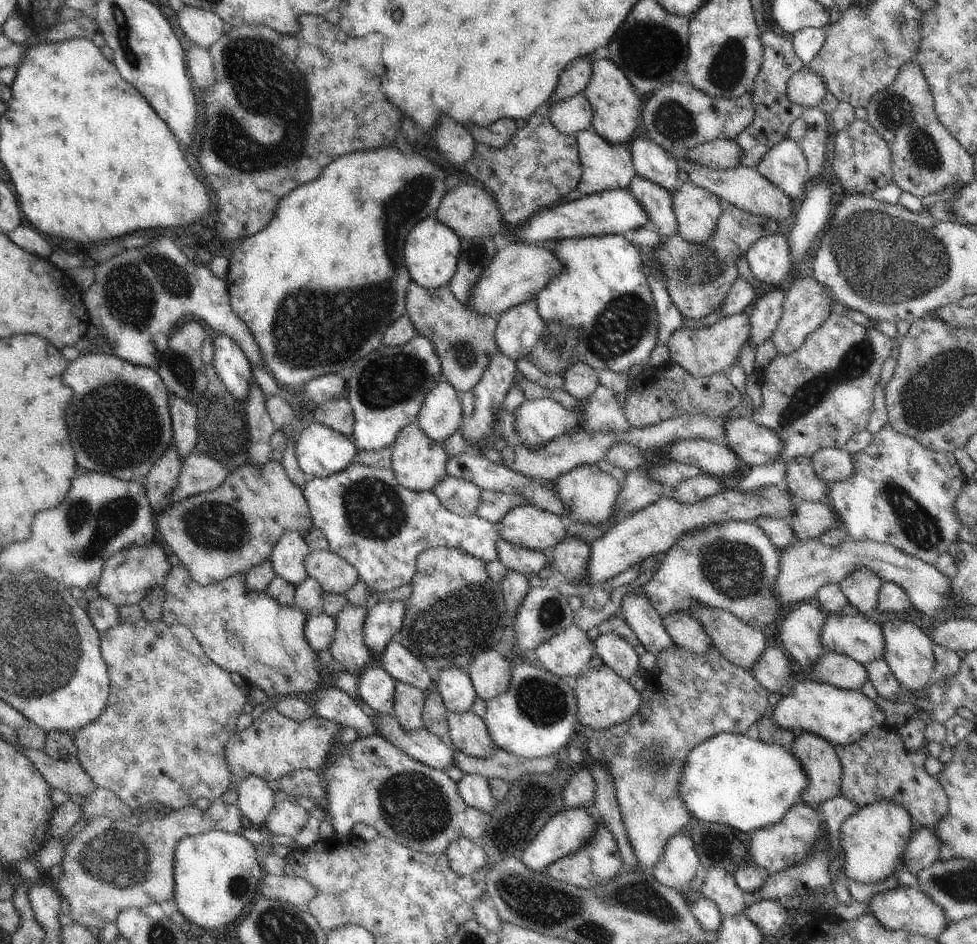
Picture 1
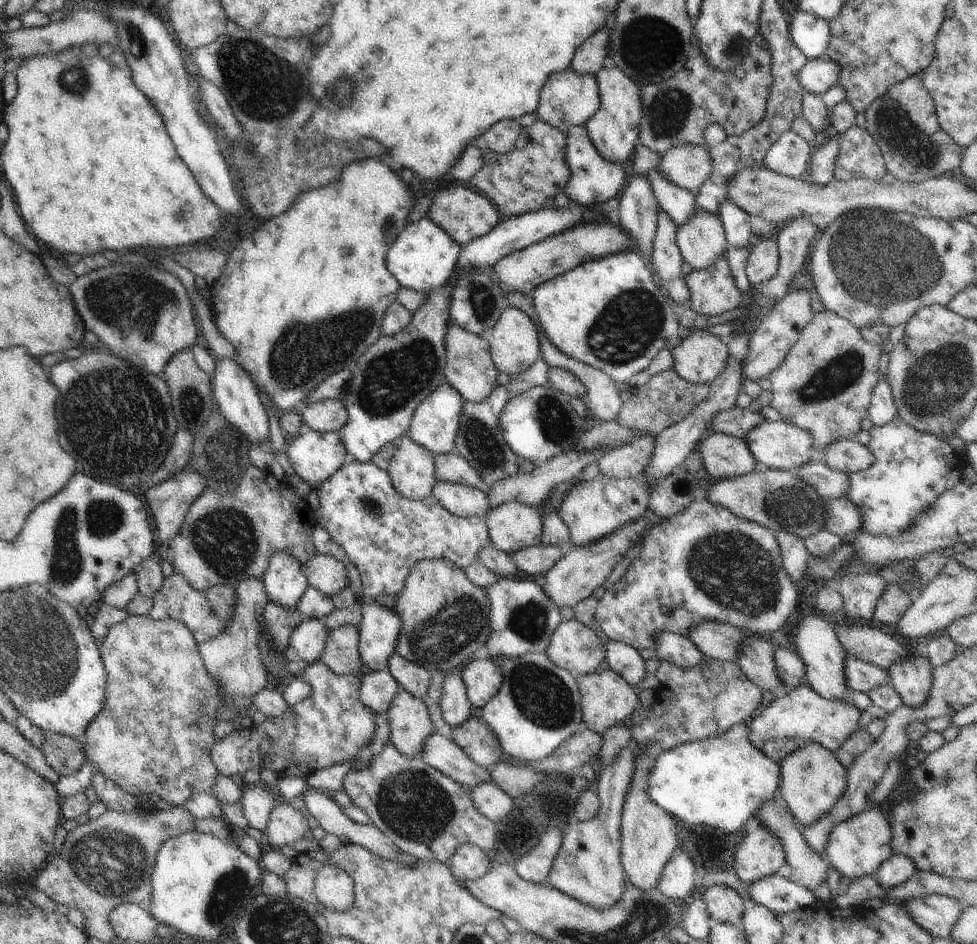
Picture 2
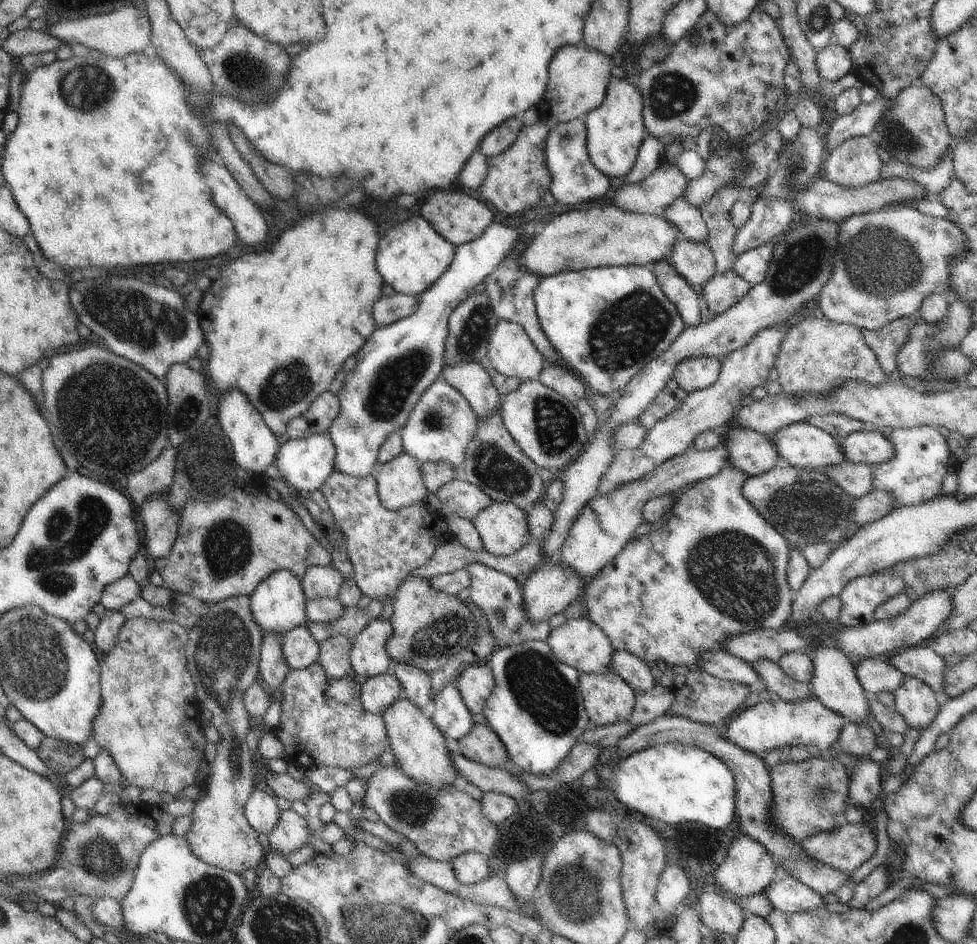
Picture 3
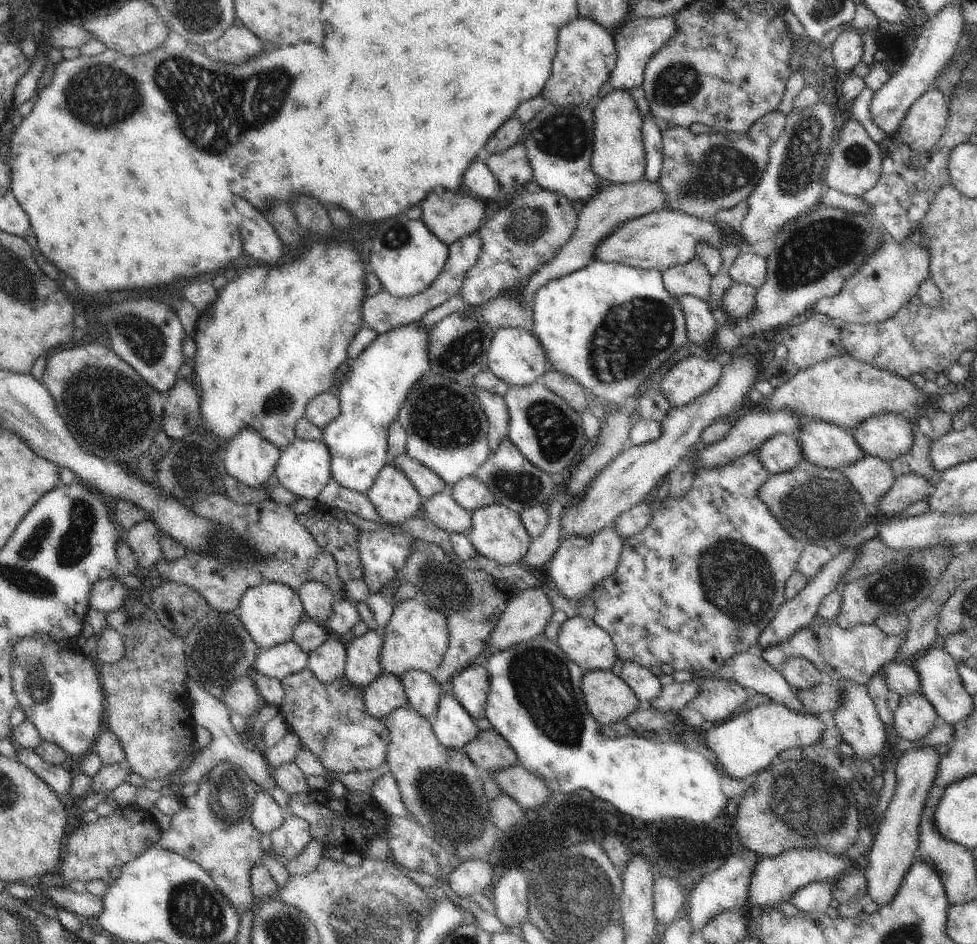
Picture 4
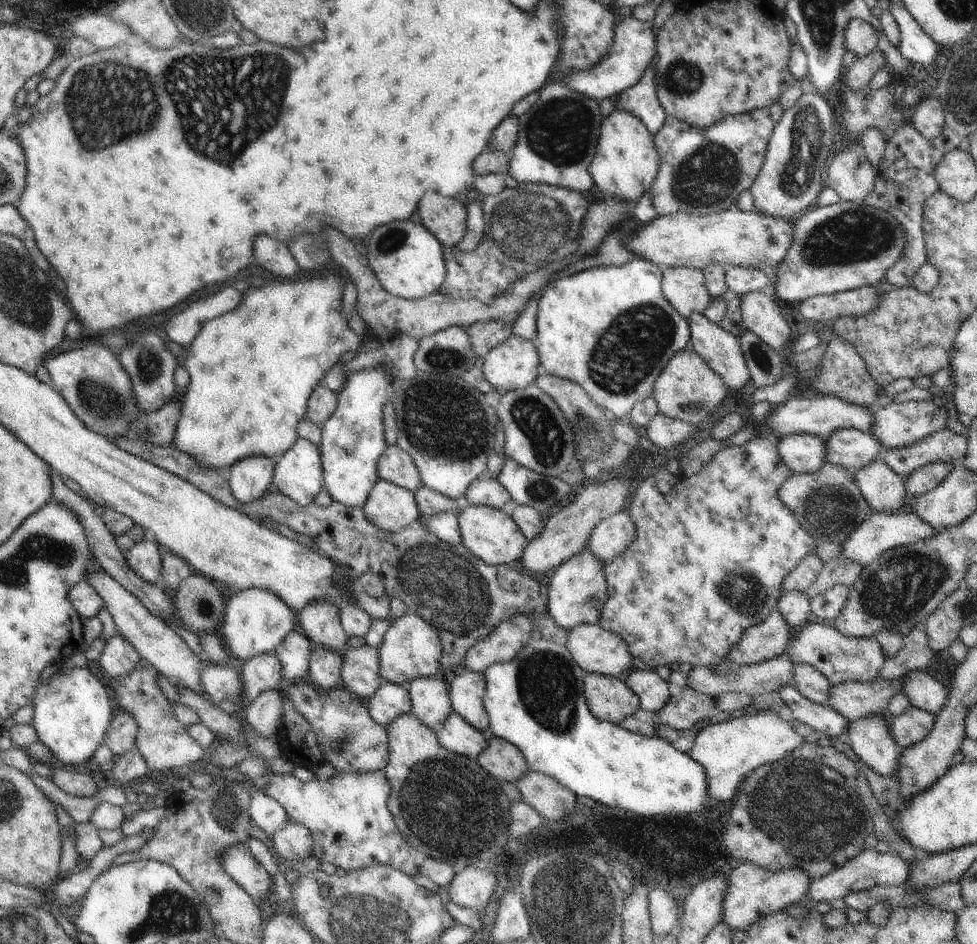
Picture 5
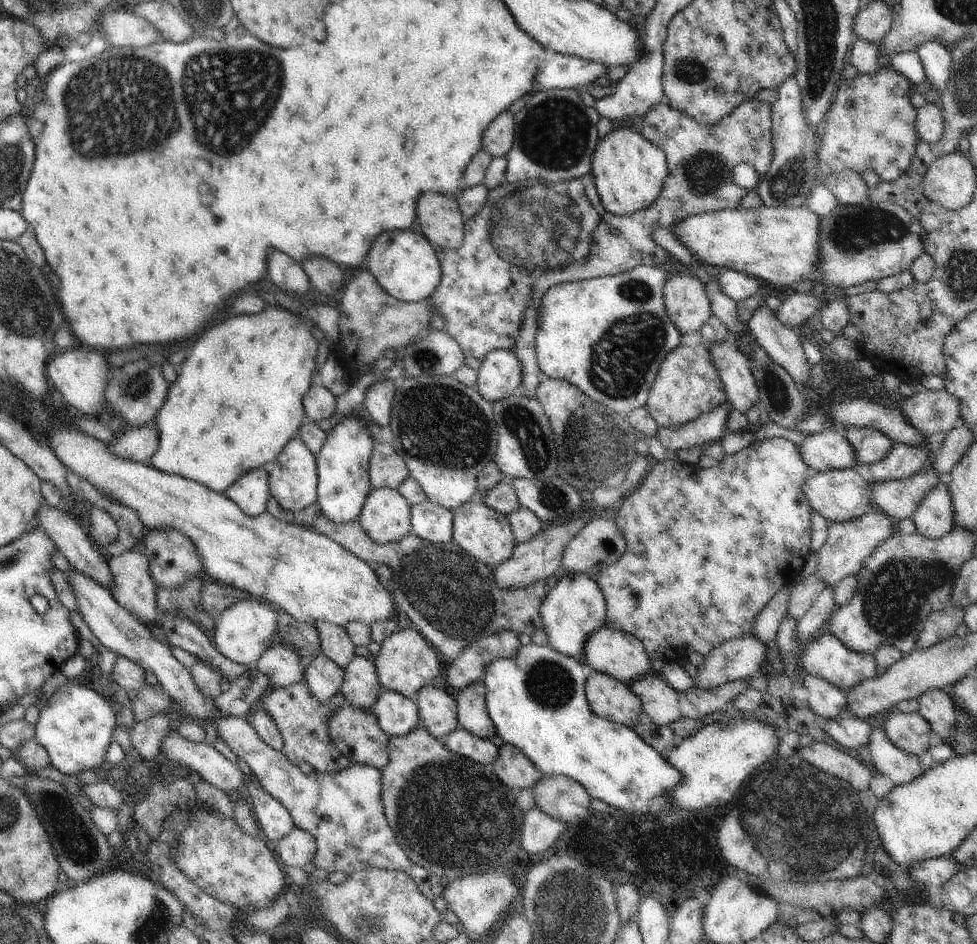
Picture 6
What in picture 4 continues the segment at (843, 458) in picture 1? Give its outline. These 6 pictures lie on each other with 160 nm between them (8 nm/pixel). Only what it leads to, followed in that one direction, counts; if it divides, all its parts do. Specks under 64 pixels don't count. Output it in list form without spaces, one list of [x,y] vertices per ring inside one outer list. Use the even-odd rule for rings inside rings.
[[[886,412],[870,416],[852,432],[864,454],[892,463],[914,444],[915,422],[906,414]]]

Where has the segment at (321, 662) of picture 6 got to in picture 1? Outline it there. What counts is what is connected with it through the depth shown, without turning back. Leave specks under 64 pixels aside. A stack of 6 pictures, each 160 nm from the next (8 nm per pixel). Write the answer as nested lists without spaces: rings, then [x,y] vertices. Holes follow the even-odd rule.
[[[349,604],[335,618],[334,642],[329,650],[336,663],[352,675],[360,674],[371,664],[371,654],[363,640],[363,627],[369,609]]]

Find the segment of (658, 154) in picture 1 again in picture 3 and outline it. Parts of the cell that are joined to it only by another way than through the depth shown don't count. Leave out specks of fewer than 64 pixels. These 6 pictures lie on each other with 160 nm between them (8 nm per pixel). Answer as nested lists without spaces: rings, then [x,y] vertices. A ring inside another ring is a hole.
[[[676,198],[663,214],[664,218],[676,226],[683,237],[690,242],[704,242],[709,239],[706,222],[702,219],[698,208],[692,206],[686,198]]]

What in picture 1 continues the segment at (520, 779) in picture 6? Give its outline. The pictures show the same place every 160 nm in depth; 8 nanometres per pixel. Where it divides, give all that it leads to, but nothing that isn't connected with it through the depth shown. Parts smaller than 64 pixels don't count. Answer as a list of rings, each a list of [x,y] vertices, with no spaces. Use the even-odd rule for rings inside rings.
[[[473,711],[464,714],[447,714],[449,735],[447,739],[455,749],[466,756],[490,758],[498,749],[484,720]]]

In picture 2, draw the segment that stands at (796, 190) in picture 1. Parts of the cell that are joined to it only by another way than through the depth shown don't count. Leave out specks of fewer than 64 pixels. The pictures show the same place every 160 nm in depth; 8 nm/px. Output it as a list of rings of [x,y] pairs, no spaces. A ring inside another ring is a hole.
[[[793,129],[784,132],[768,150],[763,168],[783,176],[800,178],[814,154],[813,143],[806,141]]]

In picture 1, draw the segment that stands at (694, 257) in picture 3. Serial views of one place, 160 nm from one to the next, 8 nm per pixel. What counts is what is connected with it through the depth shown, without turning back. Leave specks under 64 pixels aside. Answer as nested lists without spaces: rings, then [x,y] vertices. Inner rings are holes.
[[[689,181],[675,192],[672,202],[680,236],[690,244],[706,246],[716,236],[723,201]]]

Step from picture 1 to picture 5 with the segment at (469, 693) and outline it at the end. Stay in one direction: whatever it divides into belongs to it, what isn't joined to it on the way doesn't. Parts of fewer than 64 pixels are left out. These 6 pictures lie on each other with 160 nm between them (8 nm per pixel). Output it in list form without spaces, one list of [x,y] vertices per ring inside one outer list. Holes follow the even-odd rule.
[[[456,711],[450,714],[436,733],[438,742],[443,747],[471,759],[476,759],[489,745],[483,734]]]

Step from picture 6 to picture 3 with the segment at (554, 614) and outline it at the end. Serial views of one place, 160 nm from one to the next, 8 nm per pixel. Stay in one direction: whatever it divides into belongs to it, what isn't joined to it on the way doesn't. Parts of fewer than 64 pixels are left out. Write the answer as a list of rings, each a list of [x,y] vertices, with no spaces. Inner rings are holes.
[[[722,444],[712,450],[697,450],[691,447],[684,454],[674,456],[668,462],[664,462],[662,466],[658,466],[658,470],[654,470],[652,474],[648,474],[642,480],[630,482],[602,498],[596,495],[584,506],[582,514],[574,522],[574,526],[560,550],[557,563],[562,566],[570,566],[570,570],[580,574],[580,578],[590,581],[594,575],[601,573],[610,562],[614,561],[614,558],[618,557],[618,554],[633,538],[636,529],[644,523],[642,510],[644,510],[646,502],[665,494],[684,491],[698,481],[719,474],[722,468],[730,467],[728,456],[730,454],[728,454],[726,446],[722,446]]]

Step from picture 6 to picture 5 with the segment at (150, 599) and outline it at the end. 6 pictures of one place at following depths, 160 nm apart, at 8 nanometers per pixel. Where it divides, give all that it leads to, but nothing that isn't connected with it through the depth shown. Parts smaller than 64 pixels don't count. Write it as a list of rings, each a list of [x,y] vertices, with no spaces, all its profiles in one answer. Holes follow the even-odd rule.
[[[150,536],[140,540],[125,556],[128,566],[146,582],[159,584],[163,548]]]

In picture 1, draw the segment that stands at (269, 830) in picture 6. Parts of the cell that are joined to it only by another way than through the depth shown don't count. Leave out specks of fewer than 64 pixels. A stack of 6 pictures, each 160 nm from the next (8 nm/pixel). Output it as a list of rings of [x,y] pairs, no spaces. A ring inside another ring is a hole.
[[[248,776],[242,782],[235,783],[234,787],[237,790],[235,804],[241,816],[248,818],[254,828],[263,828],[277,801],[272,788],[258,776]]]

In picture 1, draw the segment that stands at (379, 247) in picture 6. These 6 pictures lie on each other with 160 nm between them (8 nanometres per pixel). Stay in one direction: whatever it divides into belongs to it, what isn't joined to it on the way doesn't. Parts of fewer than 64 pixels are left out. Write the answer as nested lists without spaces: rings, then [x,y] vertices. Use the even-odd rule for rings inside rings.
[[[434,215],[424,218],[412,228],[403,247],[404,262],[406,262],[406,268],[410,272],[412,281],[429,290],[447,286],[457,272],[458,260],[460,252],[462,252],[461,247],[461,239],[450,226],[438,222]]]

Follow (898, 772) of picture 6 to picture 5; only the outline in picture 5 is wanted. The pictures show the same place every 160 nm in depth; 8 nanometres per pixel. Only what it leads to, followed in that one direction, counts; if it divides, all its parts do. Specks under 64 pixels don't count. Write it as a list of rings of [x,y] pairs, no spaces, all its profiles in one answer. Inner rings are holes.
[[[880,714],[850,720],[844,739],[868,766],[882,776],[897,776],[902,749],[893,739],[891,730]]]

